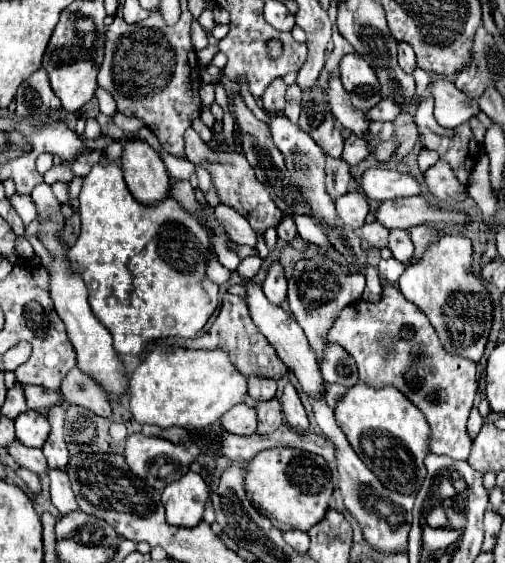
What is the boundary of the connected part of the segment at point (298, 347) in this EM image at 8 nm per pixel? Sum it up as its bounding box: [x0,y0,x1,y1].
[246,281,324,401]

